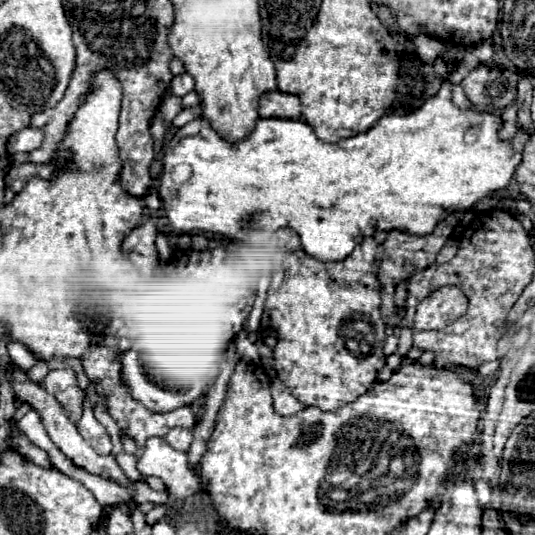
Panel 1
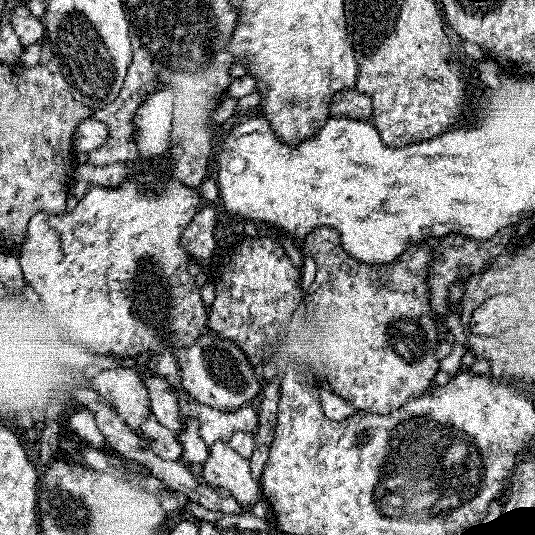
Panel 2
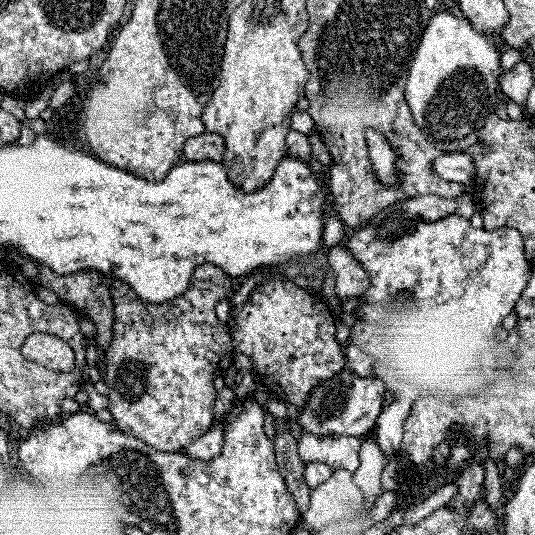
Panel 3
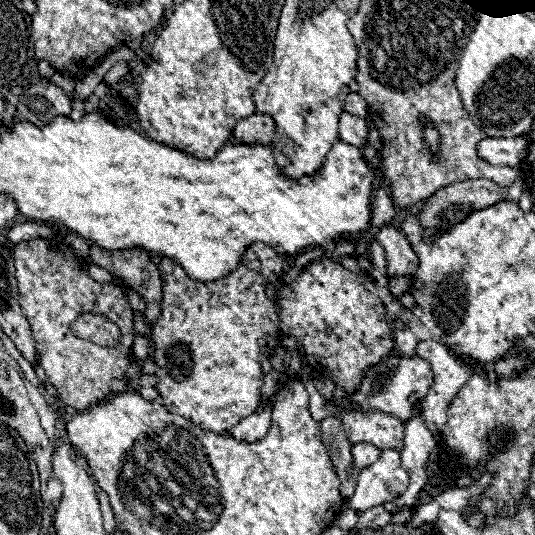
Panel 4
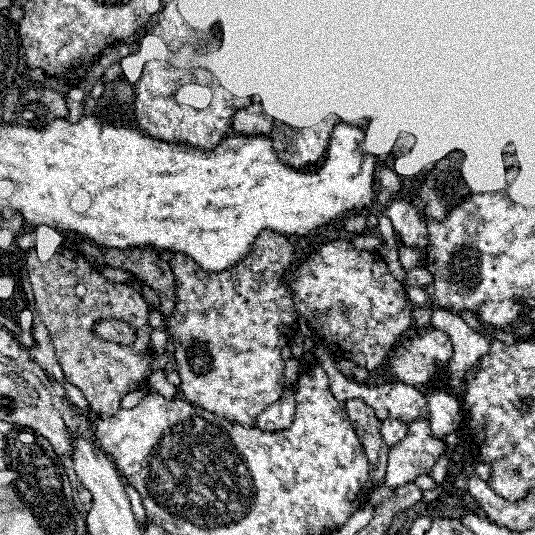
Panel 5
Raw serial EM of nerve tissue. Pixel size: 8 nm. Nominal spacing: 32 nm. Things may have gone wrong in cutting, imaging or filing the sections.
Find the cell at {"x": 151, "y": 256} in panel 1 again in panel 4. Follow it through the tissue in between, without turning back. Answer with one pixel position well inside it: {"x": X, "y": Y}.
{"x": 402, "y": 260}

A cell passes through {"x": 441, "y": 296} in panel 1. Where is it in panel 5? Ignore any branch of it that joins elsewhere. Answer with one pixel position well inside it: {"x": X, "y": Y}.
{"x": 114, "y": 330}

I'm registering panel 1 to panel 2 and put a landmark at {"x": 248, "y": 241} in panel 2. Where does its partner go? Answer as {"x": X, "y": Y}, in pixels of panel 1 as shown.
{"x": 195, "y": 250}

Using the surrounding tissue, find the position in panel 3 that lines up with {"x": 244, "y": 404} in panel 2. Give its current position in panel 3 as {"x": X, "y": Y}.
{"x": 311, "y": 437}

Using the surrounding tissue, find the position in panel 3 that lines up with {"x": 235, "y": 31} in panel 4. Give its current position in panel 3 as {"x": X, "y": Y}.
{"x": 182, "y": 52}

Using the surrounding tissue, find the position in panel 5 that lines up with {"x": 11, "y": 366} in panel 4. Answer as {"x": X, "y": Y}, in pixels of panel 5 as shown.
{"x": 31, "y": 374}

